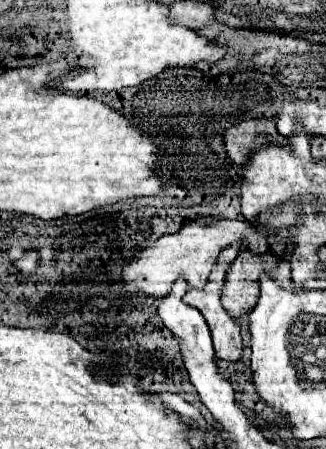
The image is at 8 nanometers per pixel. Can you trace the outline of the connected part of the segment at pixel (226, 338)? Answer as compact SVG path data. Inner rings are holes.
M207 280L207 284L201 290L187 290L183 300L195 306L205 316L213 336L213 348L217 358L229 362L239 360L243 350L239 322L221 304L221 282Z

